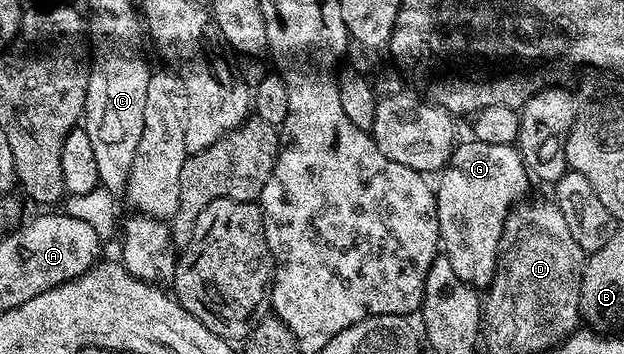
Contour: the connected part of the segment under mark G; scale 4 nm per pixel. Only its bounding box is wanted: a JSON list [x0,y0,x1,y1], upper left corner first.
[434,140,529,288]

